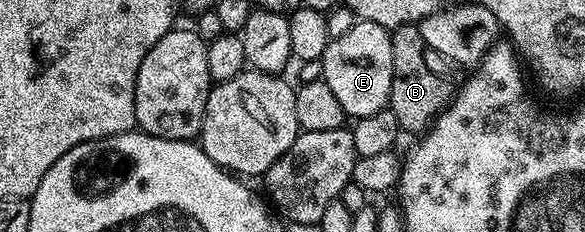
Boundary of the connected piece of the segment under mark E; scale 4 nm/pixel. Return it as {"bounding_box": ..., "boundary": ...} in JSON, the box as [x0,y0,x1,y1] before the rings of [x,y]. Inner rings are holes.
{"bounding_box":[320,20,392,119],"boundary":[[[355,20],[348,31],[339,37],[331,37],[320,62],[321,80],[332,87],[340,107],[347,118],[357,119],[374,115],[387,108],[392,87],[392,43],[391,30],[371,21]]]}

